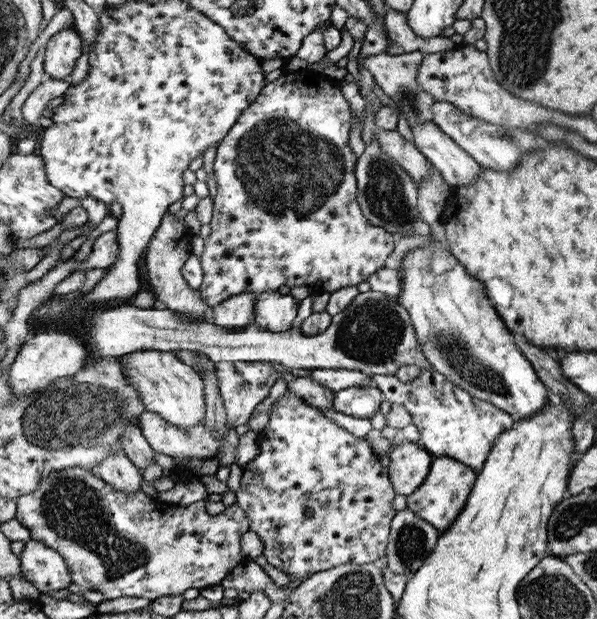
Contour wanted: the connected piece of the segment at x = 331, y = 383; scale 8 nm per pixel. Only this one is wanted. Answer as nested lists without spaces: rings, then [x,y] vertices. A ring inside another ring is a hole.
[[[311,369],[307,371],[307,377],[333,392],[339,392],[339,390],[346,390],[355,386],[373,386],[373,377],[358,371],[344,369]]]

